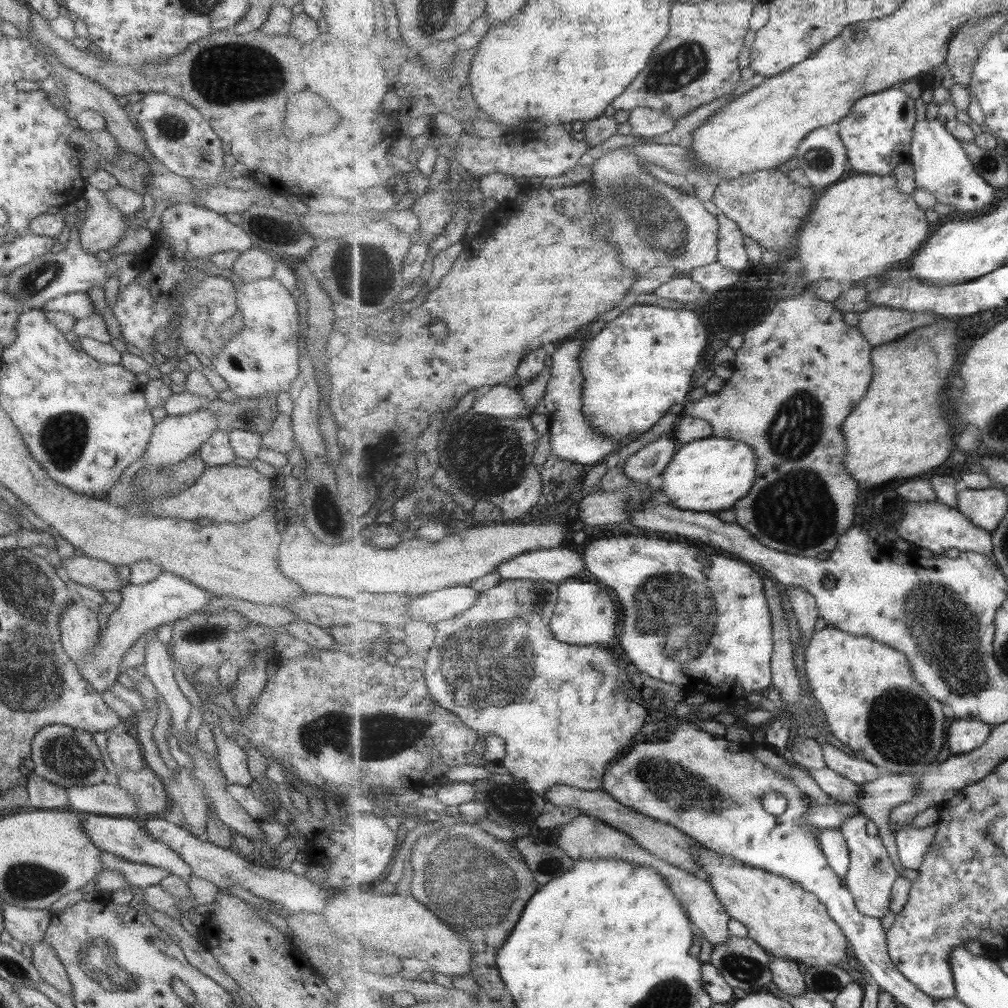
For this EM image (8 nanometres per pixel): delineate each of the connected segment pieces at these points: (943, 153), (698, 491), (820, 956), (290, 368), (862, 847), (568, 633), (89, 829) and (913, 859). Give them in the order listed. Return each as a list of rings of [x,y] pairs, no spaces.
[[[942,118],[924,119],[916,125],[912,145],[912,163],[918,172],[918,186],[930,190],[942,204],[951,206],[965,215],[978,216],[991,212],[1001,198],[1001,190],[992,186],[984,175],[976,170],[975,162],[964,148],[964,141],[950,132]]]
[[[710,437],[685,444],[664,474],[663,492],[676,507],[719,513],[734,509],[736,502],[750,495],[759,477],[759,459],[753,446],[734,438]]]
[[[704,846],[697,851],[698,863],[702,865],[714,885],[720,901],[727,906],[733,919],[746,924],[750,937],[754,938],[778,958],[811,966],[841,966],[846,964],[850,941],[840,923],[832,918],[818,894],[808,892],[800,882],[778,876],[774,872],[748,866],[733,857],[724,857]]]
[[[272,277],[260,278],[238,286],[235,296],[244,320],[244,329],[238,335],[232,335],[232,339],[224,343],[216,358],[211,358],[213,369],[228,383],[228,393],[238,394],[240,397],[252,398],[264,396],[264,394],[289,392],[299,374],[301,354],[299,352],[301,343],[298,338],[300,312],[298,312],[297,300],[282,283]]]
[[[862,812],[850,816],[840,829],[846,836],[852,854],[850,872],[845,878],[846,885],[855,894],[856,902],[865,915],[884,920],[884,917],[892,912],[894,887],[901,875],[892,860],[892,854],[885,846],[881,828]]]
[[[590,576],[586,580],[572,578],[559,587],[560,600],[552,621],[556,638],[574,646],[597,644],[611,647],[614,638],[618,636],[620,624],[620,614],[613,593]]]
[[[84,813],[82,820],[84,833],[91,838],[91,842],[102,851],[114,854],[123,860],[146,863],[150,866],[158,866],[170,870],[171,874],[176,874],[186,882],[192,878],[192,869],[170,846],[160,840],[155,840],[144,826],[136,822],[136,817],[111,817],[108,815],[97,815]]]
[[[940,820],[924,828],[915,825],[906,825],[904,829],[896,832],[903,866],[919,871],[926,861],[926,855],[935,842]]]

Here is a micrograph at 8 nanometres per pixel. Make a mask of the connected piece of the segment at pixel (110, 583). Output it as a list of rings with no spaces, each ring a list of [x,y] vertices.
[[[77,552],[70,558],[60,560],[60,563],[70,580],[82,586],[103,592],[122,589],[116,567],[106,561]]]

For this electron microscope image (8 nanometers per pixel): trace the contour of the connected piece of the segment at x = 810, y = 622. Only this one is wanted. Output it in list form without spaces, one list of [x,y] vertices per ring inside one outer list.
[[[792,586],[787,594],[791,597],[793,611],[797,617],[800,630],[806,632],[808,643],[810,643],[817,632],[816,624],[821,618],[818,599],[812,592],[808,592],[800,586]]]

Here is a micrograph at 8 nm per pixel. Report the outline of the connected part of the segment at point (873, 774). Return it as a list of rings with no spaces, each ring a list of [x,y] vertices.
[[[829,743],[824,744],[823,750],[831,770],[842,774],[860,786],[871,784],[882,776],[880,768],[864,758],[850,756]]]

